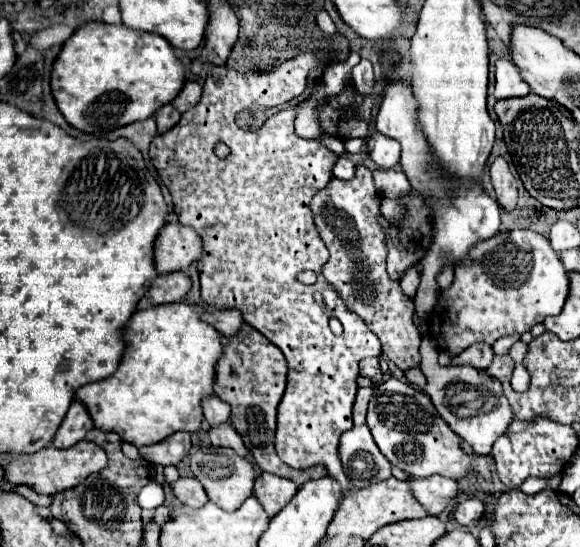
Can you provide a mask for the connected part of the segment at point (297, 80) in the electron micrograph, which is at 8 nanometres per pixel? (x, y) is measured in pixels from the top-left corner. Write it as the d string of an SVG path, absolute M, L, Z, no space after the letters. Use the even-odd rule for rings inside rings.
M305 52L298 54L294 58L290 58L290 60L286 60L286 62L283 62L282 64L278 64L278 68L274 68L274 70L270 70L270 72L264 72L264 74L262 74L262 72L258 72L258 74L256 74L256 72L240 74L240 72L236 72L236 70L228 70L226 66L214 66L214 68L210 70L210 74L208 74L206 82L204 82L204 92L202 92L200 102L198 102L192 110L184 112L182 118L180 118L180 122L178 122L172 130L168 130L166 134L158 134L158 136L152 140L152 144L150 144L150 160L152 160L154 168L158 170L160 180L162 180L162 182L170 188L170 192L172 192L172 198L174 198L174 212L178 214L180 224L192 226L192 228L200 234L200 238L202 238L202 242L204 242L204 252L202 252L202 256L198 258L198 272L200 272L200 284L202 284L202 300L204 300L204 304L214 306L214 308L220 308L220 310L230 310L230 308L240 310L242 316L244 316L244 320L246 320L252 328L256 328L258 332L262 332L262 334L264 334L272 344L276 344L276 346L284 352L284 356L286 356L286 362L288 362L288 386L286 386L284 398L282 398L282 402L280 402L280 406L278 406L278 430L276 430L276 438L274 438L278 456L280 456L288 466L292 466L292 468L296 468L296 470L306 470L306 468L312 468L312 466L318 466L318 464L326 466L328 476L334 478L334 480L344 488L342 494L346 496L348 490L350 490L350 480L348 480L348 476L344 474L344 468L342 468L342 462L340 462L338 442L340 442L342 432L346 432L346 430L350 430L350 428L354 426L354 424L352 424L352 404L354 404L354 396L356 396L356 390L358 390L358 382L356 382L358 376L360 376L360 374L358 374L358 362L360 362L362 358L366 358L366 356L380 356L382 348L380 348L378 336L372 334L370 328L368 328L354 312L350 312L348 308L344 308L344 302L340 300L340 296L336 296L334 288L320 276L320 268L322 268L322 264L328 260L328 248L326 248L326 244L322 242L322 238L320 238L320 234L318 234L318 228L316 228L316 224L314 224L314 216L312 216L312 210L310 210L310 202L312 202L314 194L316 194L318 190L322 190L322 188L332 180L332 166L336 164L338 156L336 156L332 150L328 150L320 138L300 138L300 136L294 132L294 118L296 118L296 114L298 114L298 108L296 108L296 106L284 108L284 110L276 112L274 116L266 118L264 124L262 124L260 128L256 128L256 130L242 130L240 126L236 126L236 114L238 114L238 112L242 112L242 110L260 110L260 108L280 106L280 104L284 104L284 102L296 98L300 92L304 92L308 72L310 72L311 69L316 68L319 64L322 64L322 60L324 60L324 52ZM216 142L228 144L228 148L230 148L230 156L228 156L228 158L222 160L222 158L218 158L218 156L214 154L214 144L216 144ZM304 270L312 270L312 272L318 274L316 284L306 286L306 284L298 282L296 276L298 276L300 272L304 272ZM330 316L336 316L336 318L342 322L342 326L344 326L344 334L342 334L342 336L334 336L334 334L332 334L332 330L330 330L330 326L328 326L328 318L330 318Z

